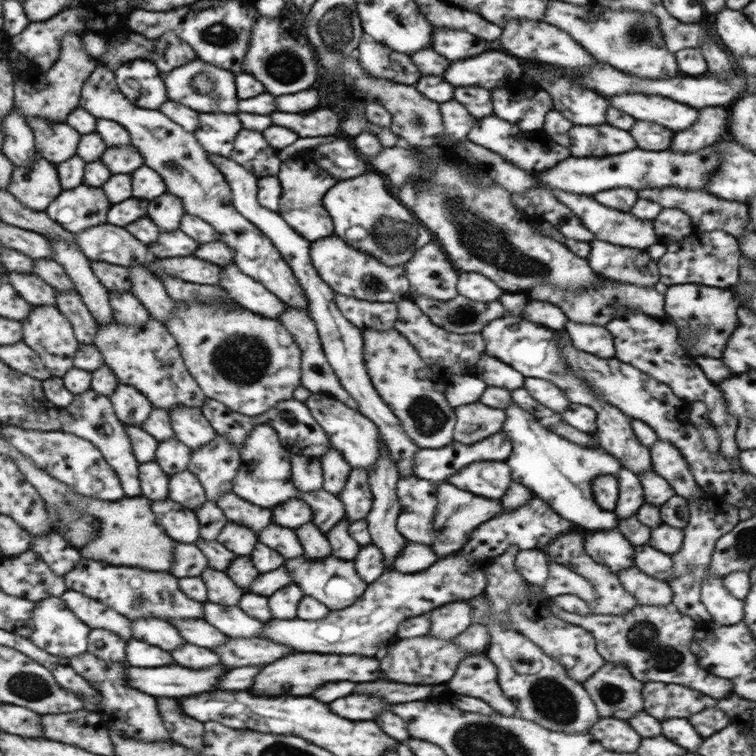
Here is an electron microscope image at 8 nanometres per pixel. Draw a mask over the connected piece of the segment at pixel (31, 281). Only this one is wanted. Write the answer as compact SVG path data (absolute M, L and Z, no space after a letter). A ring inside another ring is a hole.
M12 273L8 275L10 285L28 304L35 306L54 305L57 290L46 285L33 274Z

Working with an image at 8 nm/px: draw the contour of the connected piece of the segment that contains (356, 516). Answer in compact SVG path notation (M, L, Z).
M353 468L344 490L337 495L337 498L344 504L346 520L350 524L366 519L368 512L372 510L374 500L368 480L366 469Z

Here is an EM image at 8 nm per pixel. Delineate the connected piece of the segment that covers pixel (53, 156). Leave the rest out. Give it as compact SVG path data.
M27 116L25 121L32 128L37 153L58 164L76 156L80 149L81 135L66 122Z

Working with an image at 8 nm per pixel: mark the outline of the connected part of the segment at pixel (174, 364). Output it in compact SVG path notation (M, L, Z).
M148 315L147 321L139 327L116 321L98 324L93 341L119 382L132 385L144 394L154 409L169 412L180 405L201 408L206 396L186 368L179 342L168 327L154 317Z

